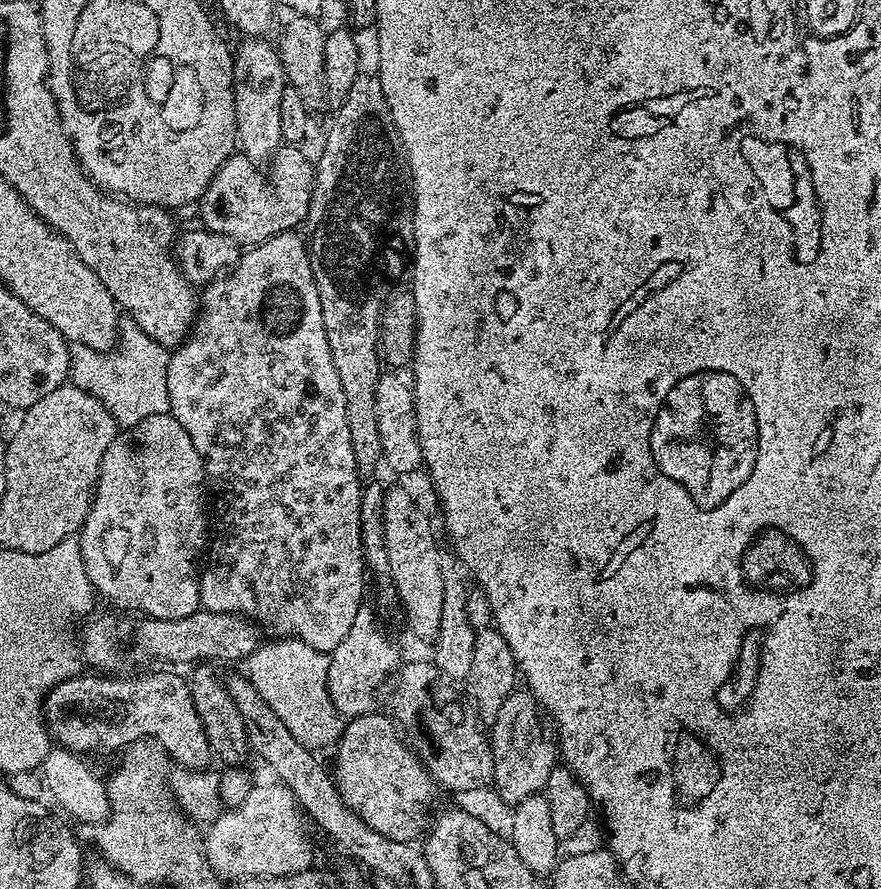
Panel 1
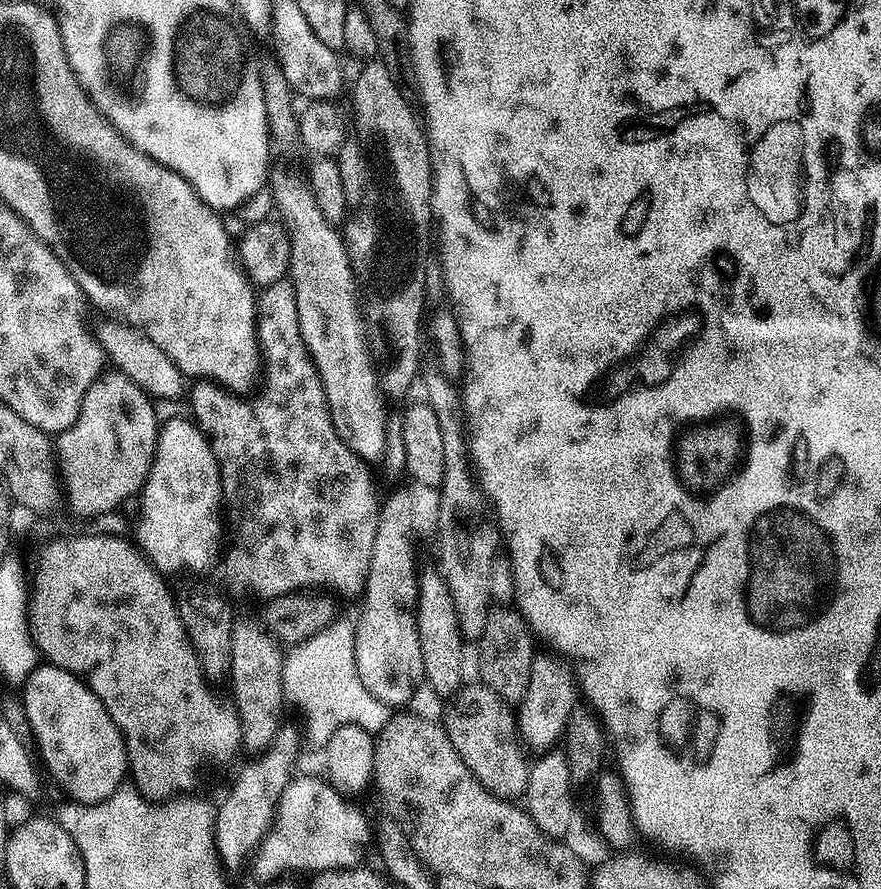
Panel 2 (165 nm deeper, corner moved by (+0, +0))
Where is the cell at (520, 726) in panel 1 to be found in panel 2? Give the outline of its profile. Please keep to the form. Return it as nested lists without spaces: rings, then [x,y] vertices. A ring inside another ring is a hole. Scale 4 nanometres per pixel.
[[[537,651],[530,666],[530,686],[518,704],[518,723],[521,737],[529,749],[548,750],[564,735],[570,710],[578,703],[578,677],[573,665],[555,651]]]

